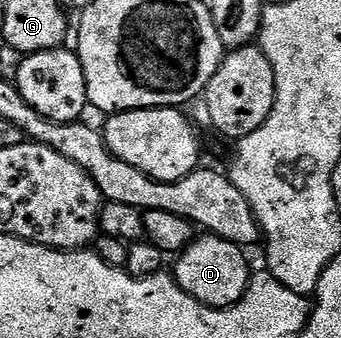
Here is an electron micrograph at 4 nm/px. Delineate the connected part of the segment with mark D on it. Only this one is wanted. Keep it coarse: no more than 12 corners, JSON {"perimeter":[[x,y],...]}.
{"perimeter":[[211,233],[175,256],[174,278],[208,307],[250,282],[245,248]]}

